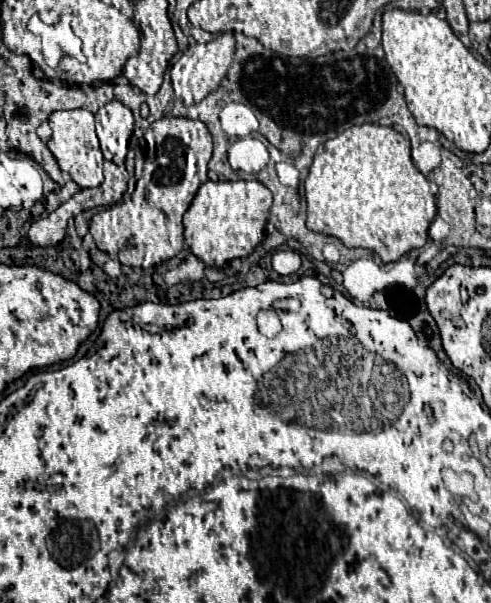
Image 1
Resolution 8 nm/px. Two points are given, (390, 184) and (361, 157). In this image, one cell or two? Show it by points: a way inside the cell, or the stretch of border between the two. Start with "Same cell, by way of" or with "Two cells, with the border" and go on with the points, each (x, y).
Same cell, by way of (379, 166)

